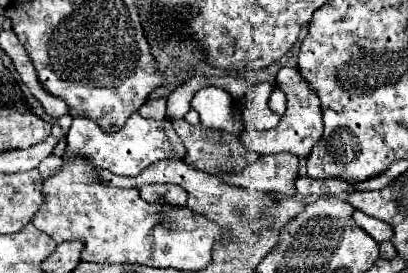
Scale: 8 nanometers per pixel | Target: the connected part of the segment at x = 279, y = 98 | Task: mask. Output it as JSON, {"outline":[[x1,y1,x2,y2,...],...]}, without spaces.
{"outline":[[273,88,271,96,269,96,269,108,279,116,285,112,285,94,279,88]]}

